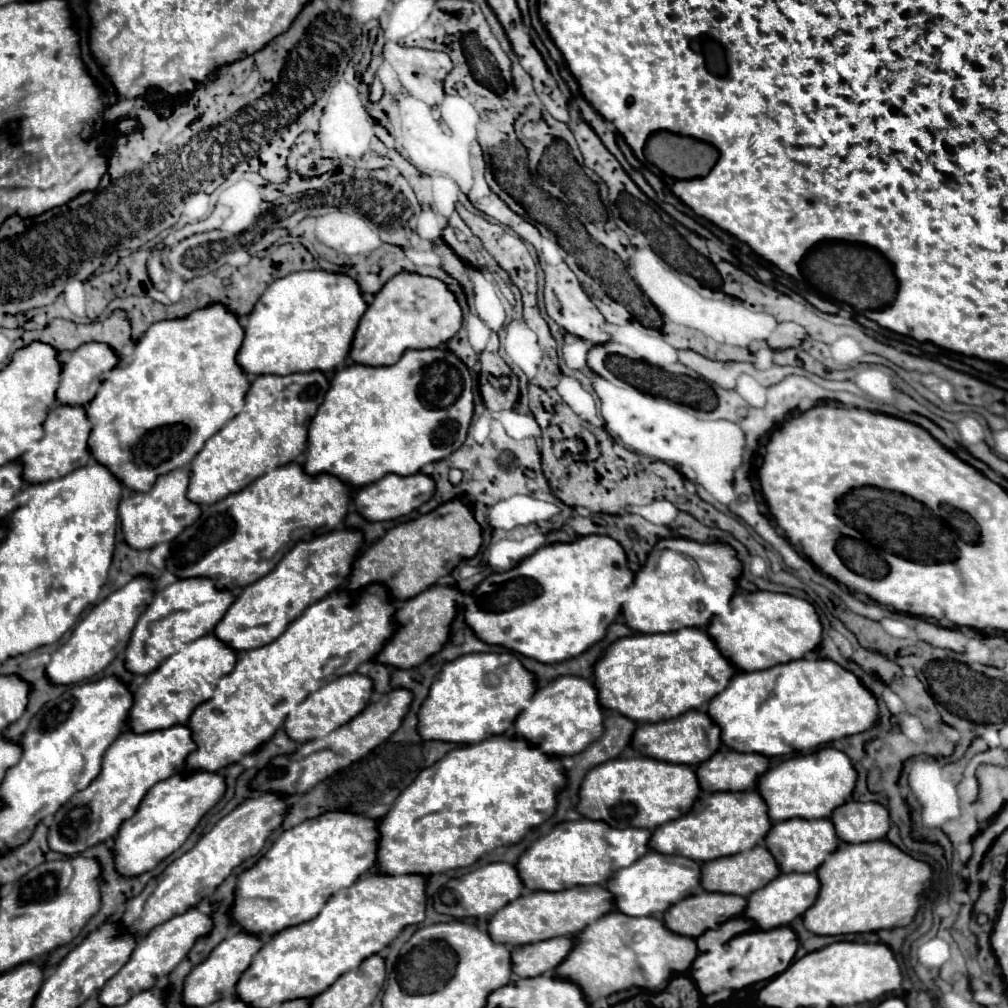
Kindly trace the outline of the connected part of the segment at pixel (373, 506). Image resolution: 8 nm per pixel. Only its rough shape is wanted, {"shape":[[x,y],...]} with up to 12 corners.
{"shape":[[424,472],[386,474],[358,488],[356,510],[376,522],[410,514],[436,494]]}

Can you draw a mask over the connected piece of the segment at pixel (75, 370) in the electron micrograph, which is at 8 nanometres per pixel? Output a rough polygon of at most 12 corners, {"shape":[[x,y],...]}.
{"shape":[[108,344],[58,354],[58,400],[88,404],[118,366]]}

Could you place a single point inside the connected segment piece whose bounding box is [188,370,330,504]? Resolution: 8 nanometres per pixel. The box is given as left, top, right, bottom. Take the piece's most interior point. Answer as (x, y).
(272, 429)

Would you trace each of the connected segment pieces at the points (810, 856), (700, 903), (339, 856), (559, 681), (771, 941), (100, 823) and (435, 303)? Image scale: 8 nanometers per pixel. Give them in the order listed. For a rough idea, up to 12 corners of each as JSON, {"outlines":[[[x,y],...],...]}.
{"outlines":[[[828,818],[772,824],[782,872],[816,872],[838,850]],[[700,892],[674,904],[664,922],[698,938],[742,916],[748,900]],[[324,812],[238,876],[234,922],[312,920],[376,866],[378,820]],[[592,680],[536,690],[514,728],[550,756],[604,736]],[[788,926],[744,932],[698,954],[704,996],[770,980],[792,964]],[[186,724],[124,730],[52,818],[48,844],[110,840],[194,750]],[[400,272],[362,316],[350,358],[396,364],[462,326],[438,278]]]}

